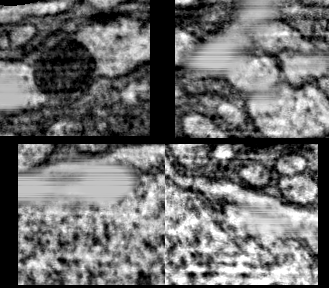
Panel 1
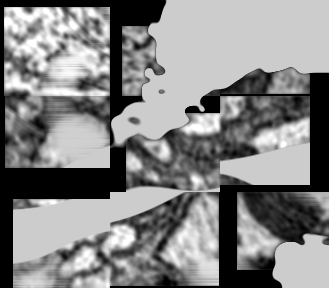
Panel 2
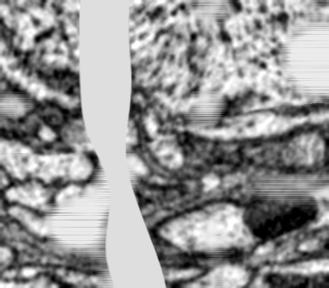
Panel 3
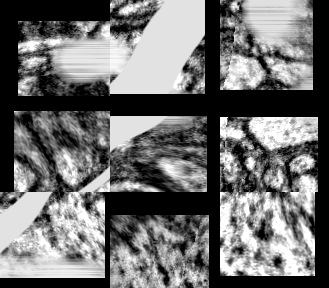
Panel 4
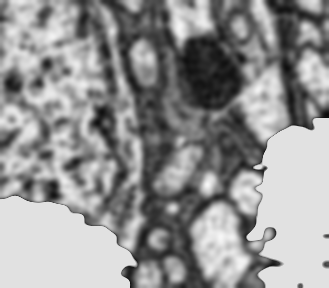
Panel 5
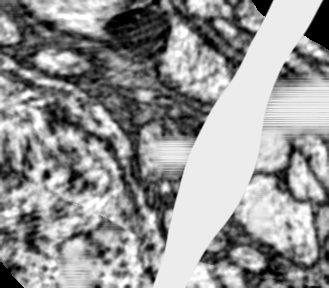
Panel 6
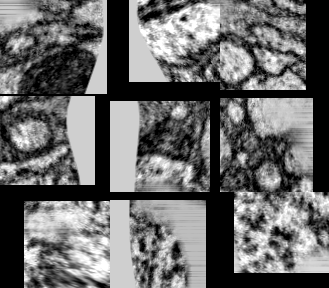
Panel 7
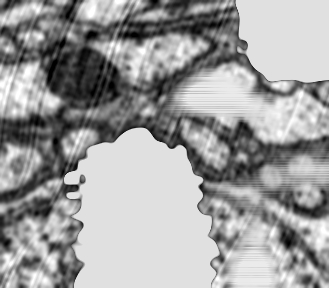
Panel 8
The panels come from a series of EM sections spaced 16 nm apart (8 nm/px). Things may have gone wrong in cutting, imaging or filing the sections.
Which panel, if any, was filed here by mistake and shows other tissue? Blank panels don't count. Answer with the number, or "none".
none

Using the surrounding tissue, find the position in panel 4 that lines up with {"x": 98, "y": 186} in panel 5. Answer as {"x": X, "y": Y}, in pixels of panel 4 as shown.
{"x": 178, "y": 247}

